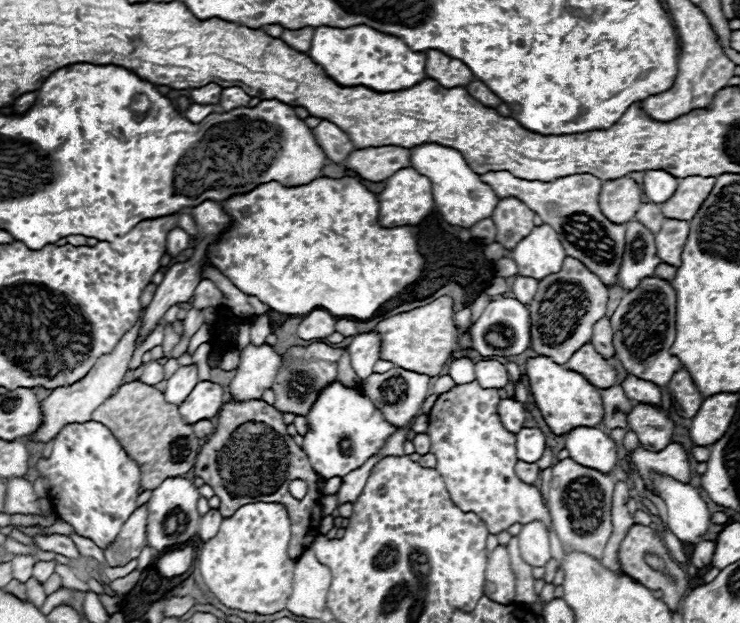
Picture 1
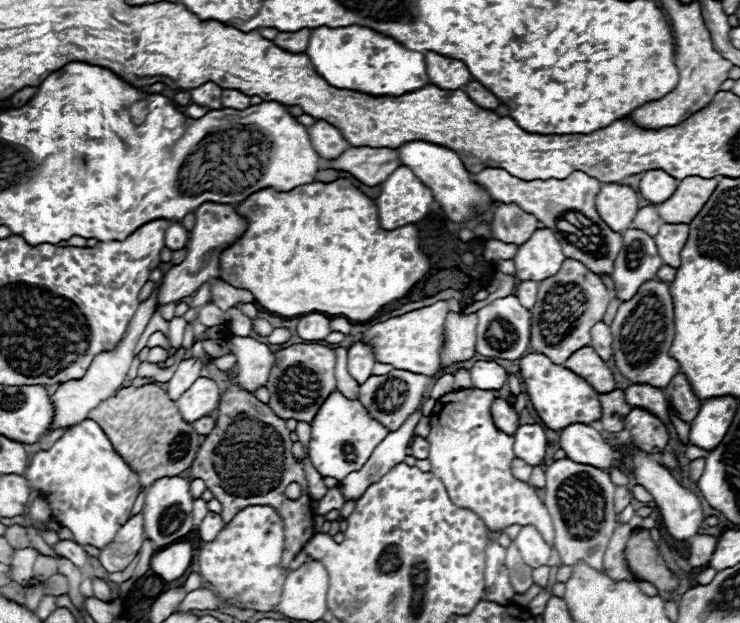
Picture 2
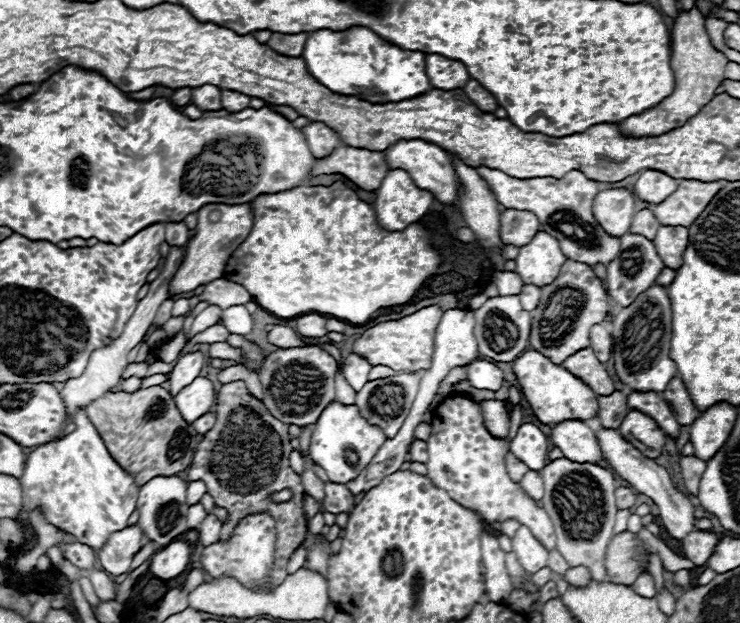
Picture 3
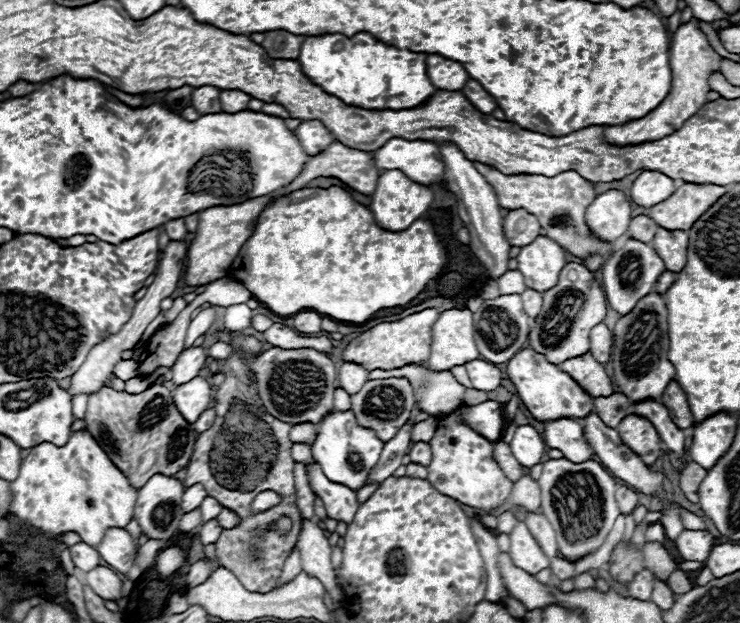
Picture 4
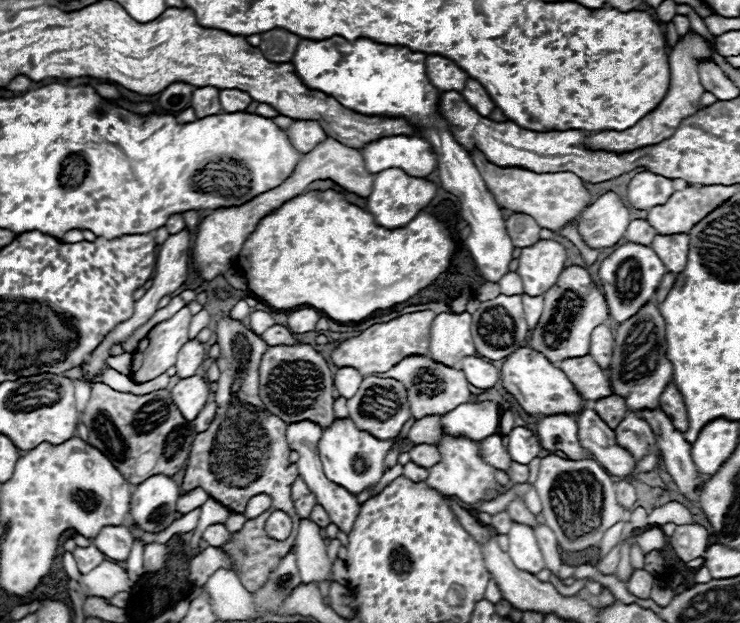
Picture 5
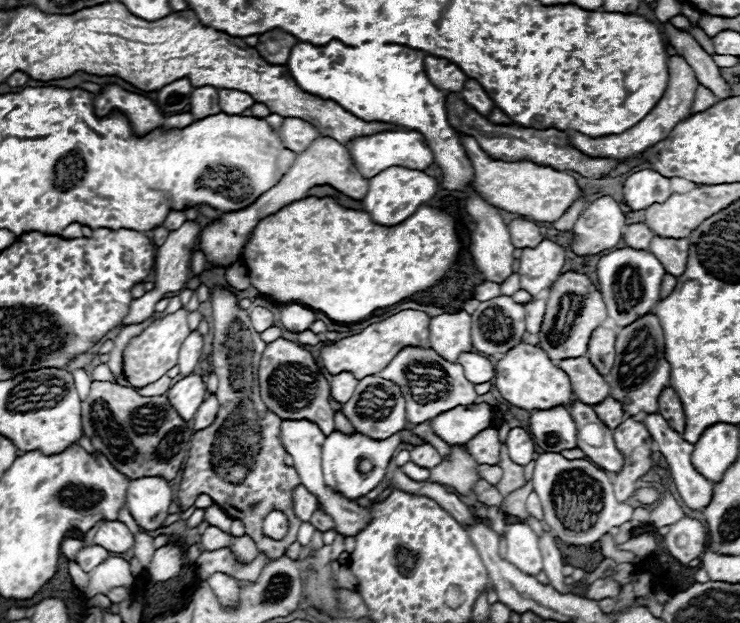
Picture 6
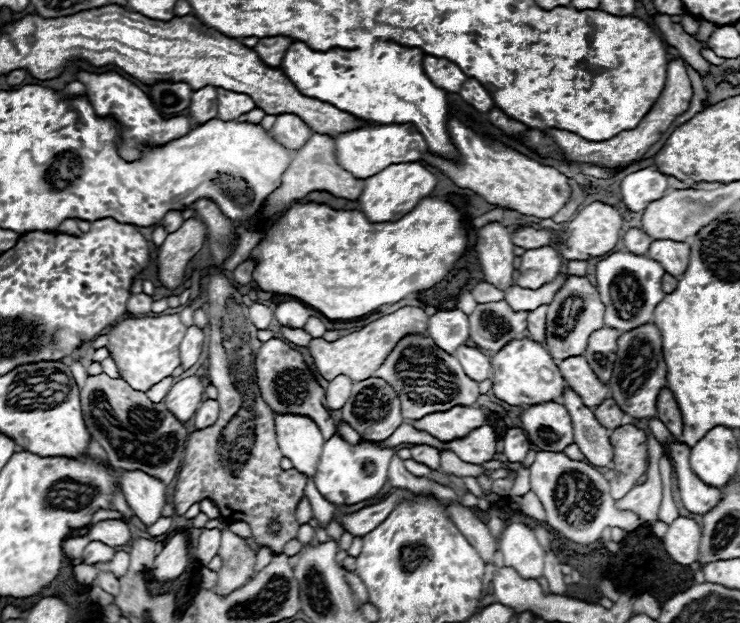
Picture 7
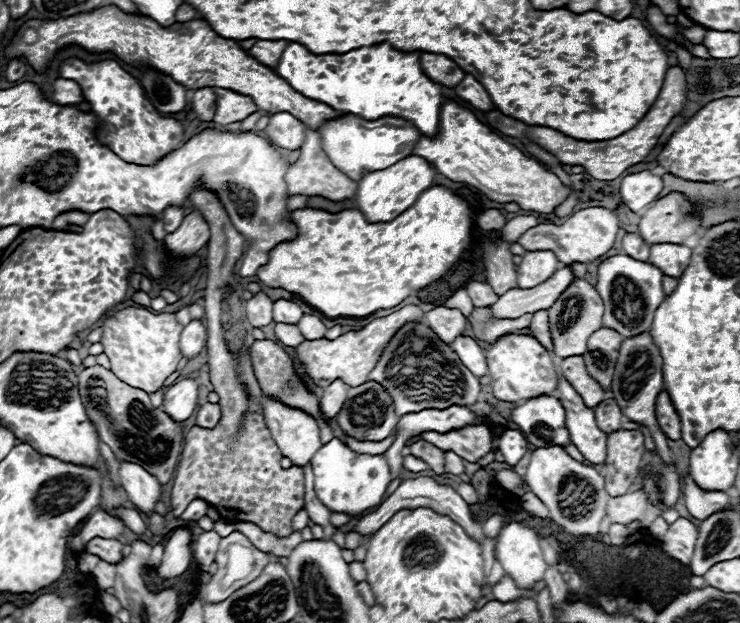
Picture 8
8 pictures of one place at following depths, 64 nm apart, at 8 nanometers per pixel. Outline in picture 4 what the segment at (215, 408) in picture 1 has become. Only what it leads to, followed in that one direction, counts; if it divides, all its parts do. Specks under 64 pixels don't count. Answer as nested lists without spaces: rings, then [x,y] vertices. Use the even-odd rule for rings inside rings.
[[[198,376],[186,382],[186,386],[178,386],[176,390],[172,390],[172,398],[180,414],[192,424],[204,410],[210,408],[212,386],[202,376]]]

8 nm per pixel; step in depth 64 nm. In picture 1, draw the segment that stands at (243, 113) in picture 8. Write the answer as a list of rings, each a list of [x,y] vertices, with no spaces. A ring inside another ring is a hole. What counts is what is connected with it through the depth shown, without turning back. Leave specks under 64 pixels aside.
[[[240,86],[224,88],[222,94],[220,94],[220,108],[224,112],[234,110],[234,108],[240,108],[240,106],[248,106],[248,102],[250,102],[250,96]]]

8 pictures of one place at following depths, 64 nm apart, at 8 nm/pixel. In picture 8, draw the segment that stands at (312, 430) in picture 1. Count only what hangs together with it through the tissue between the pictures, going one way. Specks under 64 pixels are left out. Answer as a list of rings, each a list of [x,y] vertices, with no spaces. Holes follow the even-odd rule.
[[[332,438],[318,450],[318,454],[312,458],[312,470],[316,496],[332,512],[350,512],[354,516],[376,508],[390,484],[390,468],[384,454],[356,454],[338,438]]]

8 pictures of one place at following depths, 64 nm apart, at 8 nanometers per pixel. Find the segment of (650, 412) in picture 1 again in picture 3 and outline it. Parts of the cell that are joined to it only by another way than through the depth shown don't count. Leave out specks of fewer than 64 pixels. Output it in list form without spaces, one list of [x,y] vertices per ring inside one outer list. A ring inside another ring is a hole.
[[[638,410],[628,412],[628,416],[622,420],[622,426],[618,428],[618,432],[648,458],[660,456],[662,446],[666,444],[664,430],[650,416],[642,414]]]

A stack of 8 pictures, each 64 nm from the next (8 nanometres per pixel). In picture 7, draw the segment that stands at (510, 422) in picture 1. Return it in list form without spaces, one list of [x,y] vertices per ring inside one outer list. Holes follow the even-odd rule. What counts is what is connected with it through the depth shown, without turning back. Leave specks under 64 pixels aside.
[[[454,406],[442,414],[428,414],[426,418],[412,422],[414,428],[426,430],[442,442],[466,438],[472,430],[486,424],[486,414],[474,406]]]

